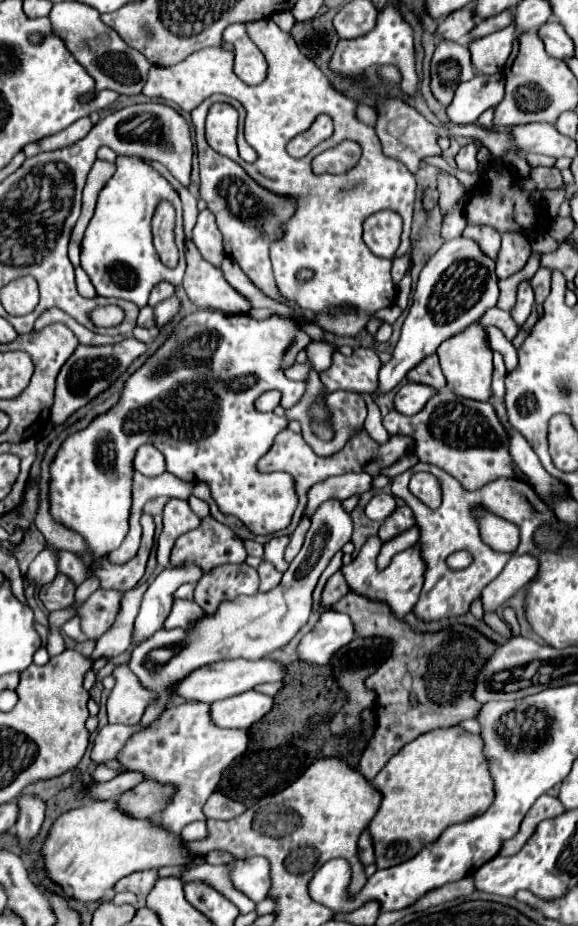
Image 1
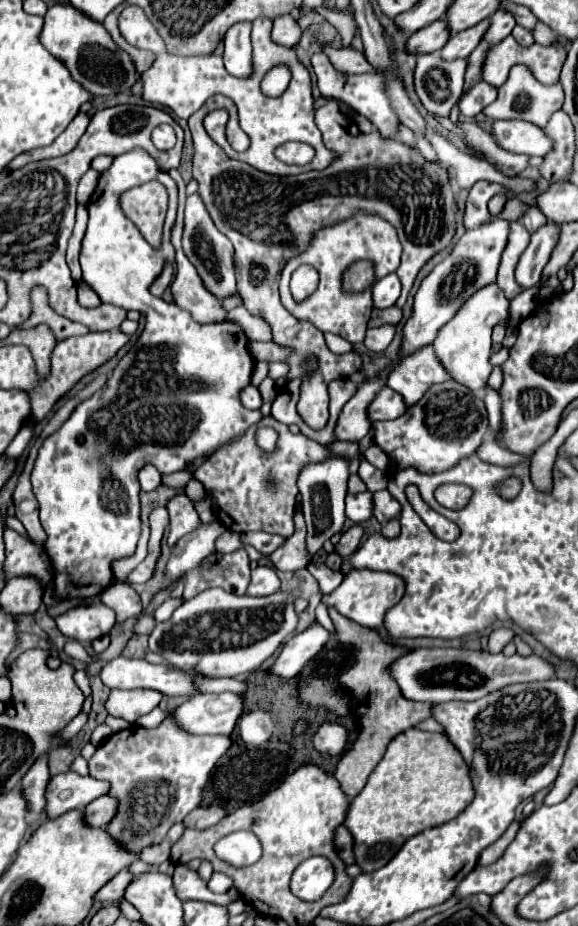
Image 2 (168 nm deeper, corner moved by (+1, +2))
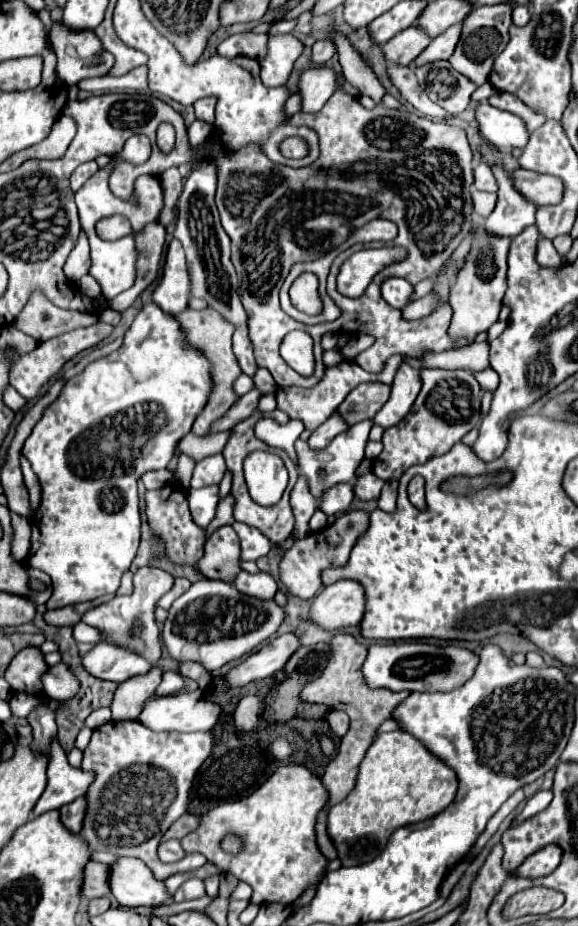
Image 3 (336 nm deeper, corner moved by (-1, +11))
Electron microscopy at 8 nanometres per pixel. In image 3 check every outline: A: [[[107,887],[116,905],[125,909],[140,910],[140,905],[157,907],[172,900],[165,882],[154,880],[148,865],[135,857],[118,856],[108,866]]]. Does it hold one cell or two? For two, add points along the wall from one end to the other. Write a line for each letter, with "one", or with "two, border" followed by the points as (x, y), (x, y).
A: one

